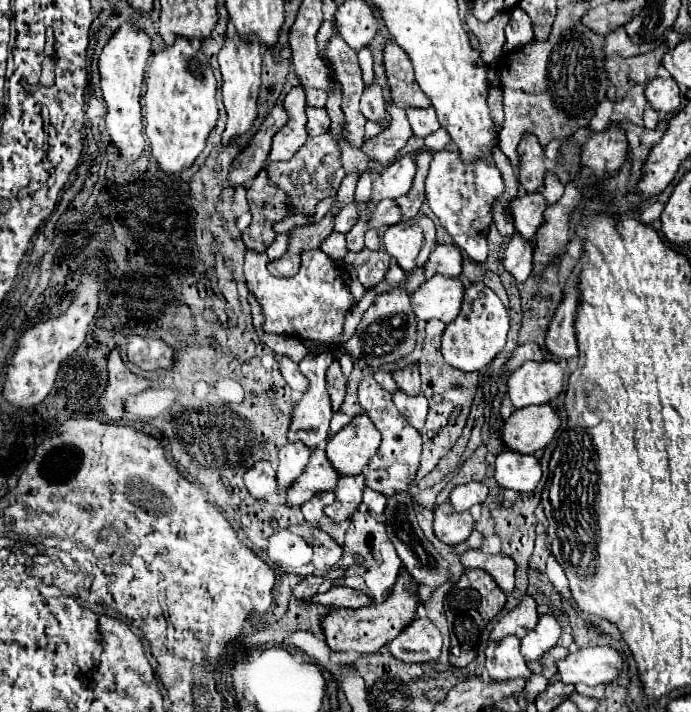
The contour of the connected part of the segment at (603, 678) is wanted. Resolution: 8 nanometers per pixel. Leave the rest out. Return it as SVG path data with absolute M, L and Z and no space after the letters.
M596 646L578 652L570 652L558 662L558 676L564 684L608 684L616 680L624 670L620 652L612 646Z

